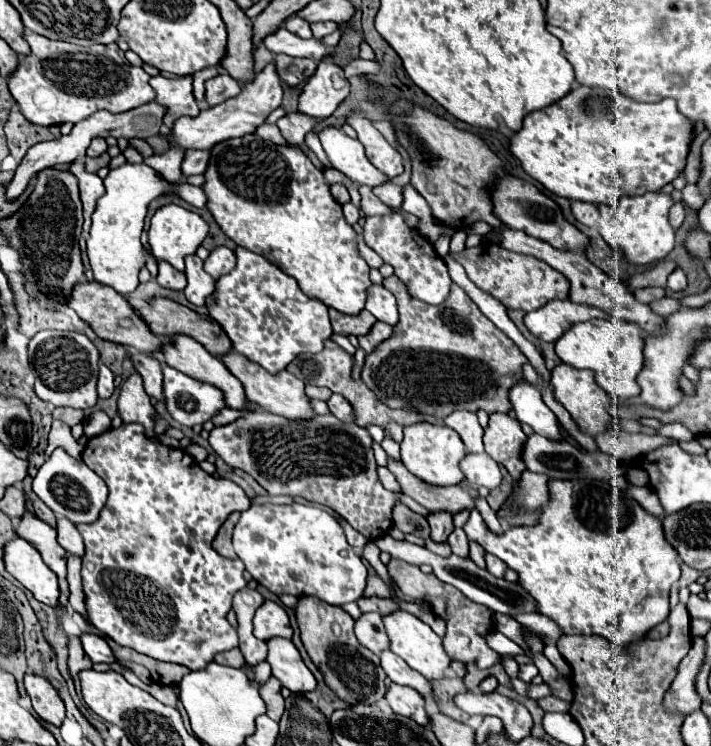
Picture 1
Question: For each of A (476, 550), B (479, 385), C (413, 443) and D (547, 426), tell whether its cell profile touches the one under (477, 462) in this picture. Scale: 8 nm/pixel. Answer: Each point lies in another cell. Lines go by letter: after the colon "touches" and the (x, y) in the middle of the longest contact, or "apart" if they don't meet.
A: apart
B: apart
C: touches (460, 468)
D: apart

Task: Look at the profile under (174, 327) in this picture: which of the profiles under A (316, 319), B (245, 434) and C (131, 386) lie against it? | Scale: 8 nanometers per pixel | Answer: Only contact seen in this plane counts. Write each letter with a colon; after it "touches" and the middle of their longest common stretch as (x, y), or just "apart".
A: touches (223, 330)
B: apart
C: apart

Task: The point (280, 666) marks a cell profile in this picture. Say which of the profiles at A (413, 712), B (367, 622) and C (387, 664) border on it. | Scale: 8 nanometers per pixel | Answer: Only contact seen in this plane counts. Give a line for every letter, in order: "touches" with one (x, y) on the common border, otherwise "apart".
A: apart
B: apart
C: apart

